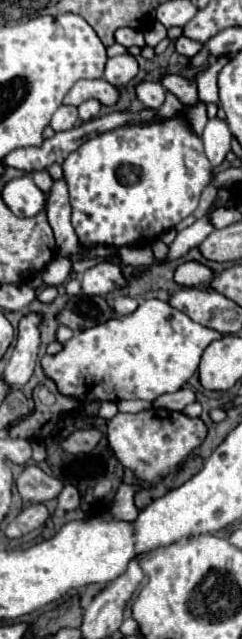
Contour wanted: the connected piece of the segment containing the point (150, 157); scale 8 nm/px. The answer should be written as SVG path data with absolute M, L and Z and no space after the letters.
M177 118L173 120L165 120L165 122L155 122L151 126L129 126L129 128L119 128L119 130L113 130L113 132L105 132L97 138L91 138L87 140L85 144L81 144L75 152L71 152L65 162L63 162L63 174L65 174L65 182L67 182L67 188L69 188L69 198L71 198L71 222L73 222L73 228L81 240L81 244L85 248L93 248L93 246L129 246L129 244L137 244L139 246L151 246L155 244L161 234L165 234L167 230L175 228L181 220L185 220L189 214L195 212L197 204L199 204L199 196L203 192L203 188L211 182L211 164L203 152L203 142Z

